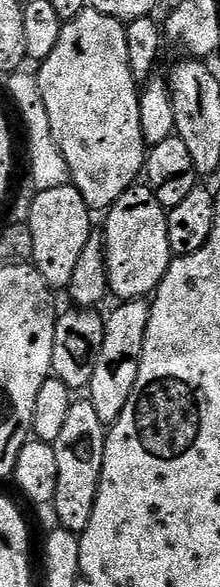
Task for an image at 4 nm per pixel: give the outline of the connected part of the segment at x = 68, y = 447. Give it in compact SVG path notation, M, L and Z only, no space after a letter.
M72 401L65 424L62 425L61 436L53 444L57 452L57 492L53 509L59 521L56 523L62 529L80 535L85 528L89 528L89 516L93 516L93 504L97 500L106 443L107 430L97 417L91 401Z

